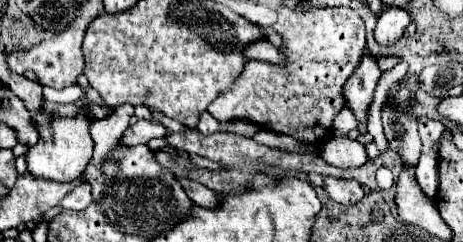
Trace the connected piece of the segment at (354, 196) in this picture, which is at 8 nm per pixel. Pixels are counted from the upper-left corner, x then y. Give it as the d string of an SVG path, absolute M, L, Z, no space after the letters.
M323 176L323 190L331 200L345 206L355 204L365 196L357 180L345 180L345 178L333 178L333 176Z

